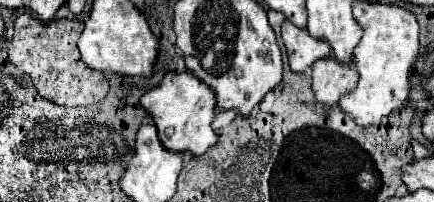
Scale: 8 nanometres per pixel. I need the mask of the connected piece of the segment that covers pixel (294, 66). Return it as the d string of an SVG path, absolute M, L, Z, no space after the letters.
M283 21L281 25L281 39L285 43L289 67L293 73L303 73L315 61L327 59L331 55L329 45L325 45L325 41L317 41L307 33L307 29L297 29L289 21Z

